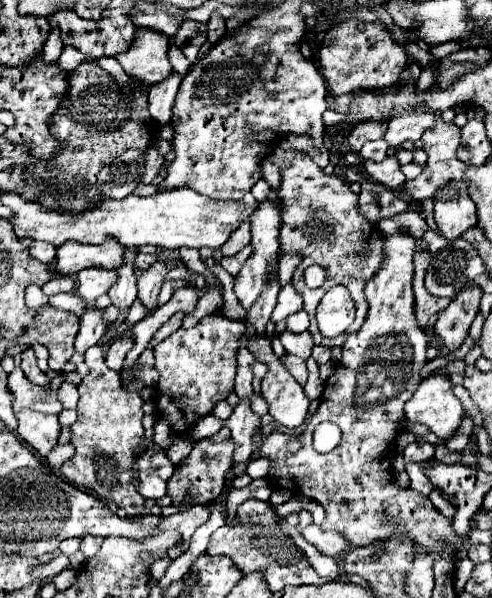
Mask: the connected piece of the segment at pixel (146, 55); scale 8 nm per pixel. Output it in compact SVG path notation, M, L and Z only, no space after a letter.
M140 29L138 35L134 35L134 43L130 45L130 49L120 53L116 59L130 77L140 79L146 85L154 85L172 73L166 55L168 49L168 35L158 35L158 31Z

